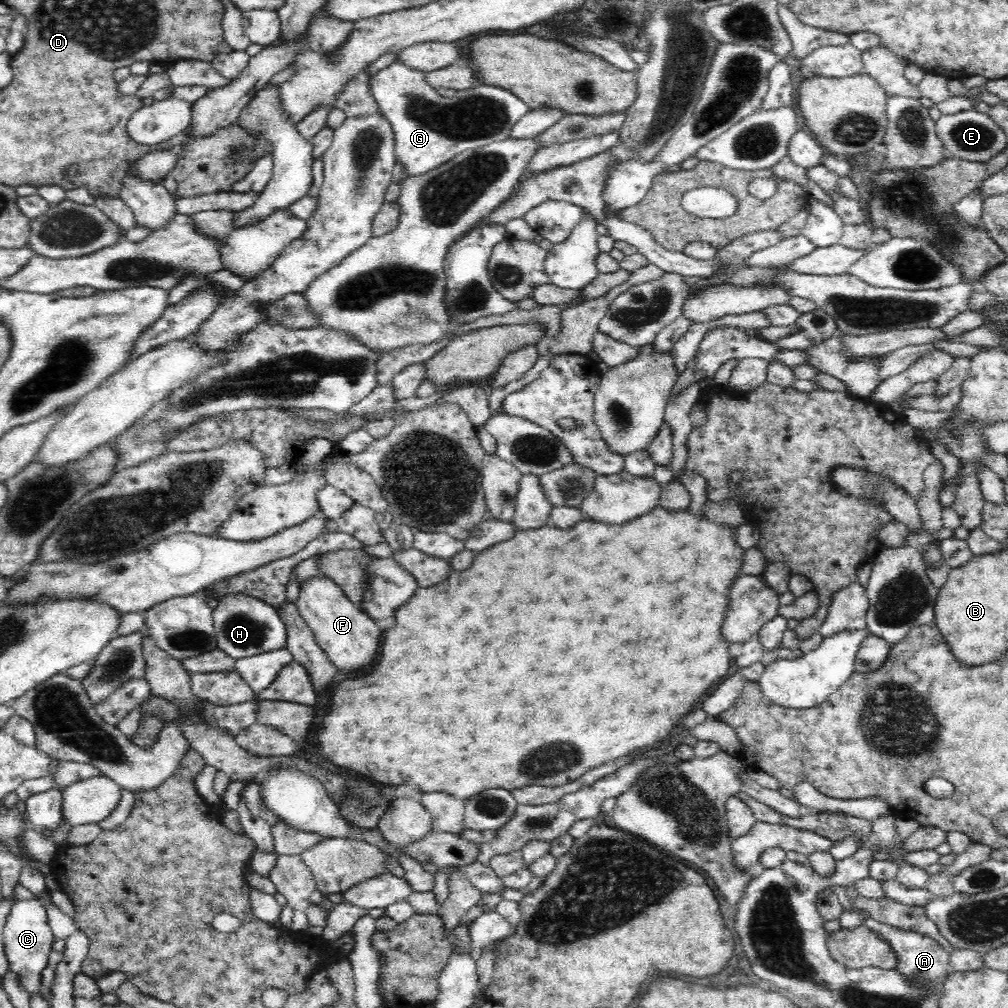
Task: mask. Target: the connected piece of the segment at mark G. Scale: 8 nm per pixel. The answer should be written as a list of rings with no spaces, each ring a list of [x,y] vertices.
[[[399,62],[371,78],[371,91],[379,110],[394,131],[397,161],[403,164],[409,178],[430,172],[461,152],[508,138],[513,126],[531,109],[510,91],[478,80],[472,88],[457,90],[451,101],[429,85],[426,78],[426,73],[411,70]]]

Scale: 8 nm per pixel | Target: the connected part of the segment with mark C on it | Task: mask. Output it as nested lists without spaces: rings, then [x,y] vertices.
[[[36,899],[16,900],[9,912],[3,937],[5,942],[5,953],[9,960],[9,969],[19,976],[22,986],[28,994],[40,990],[40,974],[48,964],[48,955],[55,942],[55,936],[48,924],[46,910],[40,901]]]

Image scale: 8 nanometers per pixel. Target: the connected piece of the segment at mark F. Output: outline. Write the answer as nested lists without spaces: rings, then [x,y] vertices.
[[[320,571],[302,582],[299,588],[299,596],[295,602],[298,610],[312,629],[317,643],[338,669],[358,672],[372,666],[380,646],[378,634],[382,634],[382,630],[376,626],[371,616],[365,614],[363,607],[354,604],[329,576]]]

